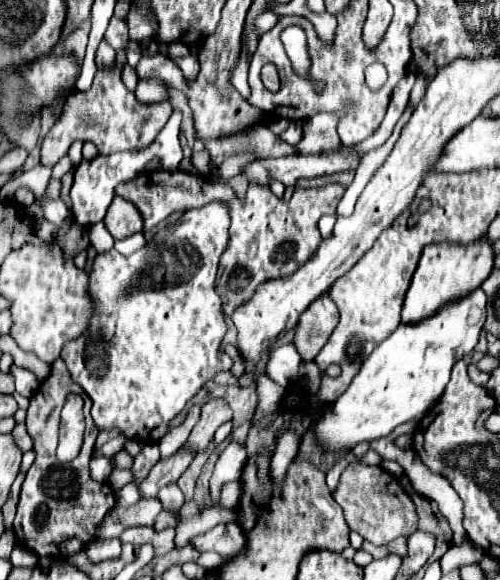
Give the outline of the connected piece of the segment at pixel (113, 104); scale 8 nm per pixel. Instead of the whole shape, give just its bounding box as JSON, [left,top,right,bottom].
[40,49,172,167]

